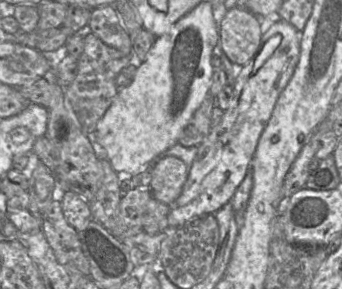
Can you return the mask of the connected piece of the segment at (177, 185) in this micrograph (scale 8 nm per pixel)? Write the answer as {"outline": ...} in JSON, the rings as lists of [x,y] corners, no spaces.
{"outline":[[[162,155],[151,165],[151,195],[171,206],[181,195],[188,178],[187,165],[175,156]]]}

